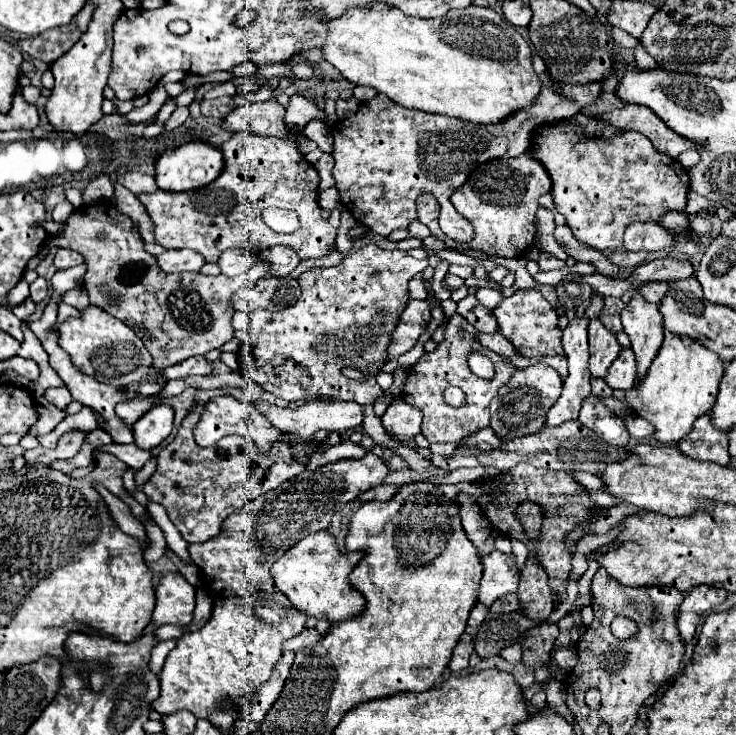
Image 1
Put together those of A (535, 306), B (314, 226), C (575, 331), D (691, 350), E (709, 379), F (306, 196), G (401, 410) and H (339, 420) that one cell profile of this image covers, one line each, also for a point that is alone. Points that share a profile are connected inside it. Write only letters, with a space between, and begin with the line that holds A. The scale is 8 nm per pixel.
A
B F
C
D E
G
H

